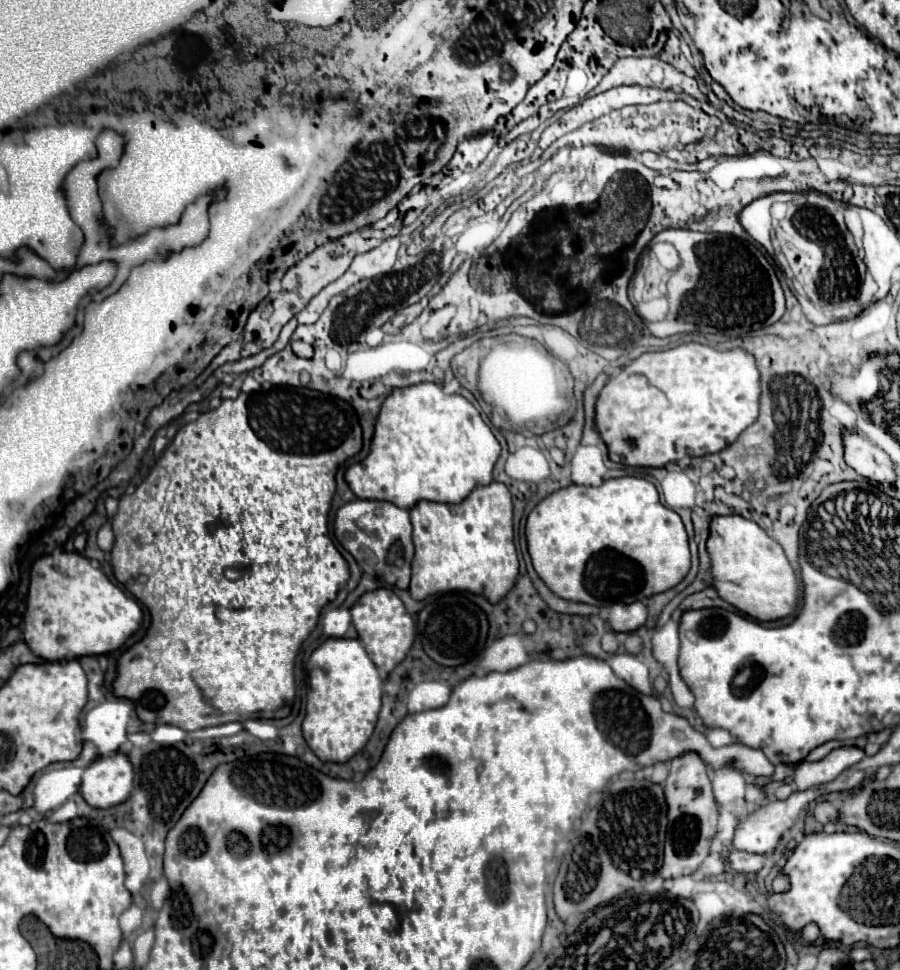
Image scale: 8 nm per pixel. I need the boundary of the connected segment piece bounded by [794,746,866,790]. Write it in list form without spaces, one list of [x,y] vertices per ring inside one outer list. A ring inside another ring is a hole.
[[[846,746],[846,748],[832,750],[828,756],[824,756],[818,762],[802,762],[794,770],[796,788],[798,790],[808,790],[812,786],[832,782],[834,778],[838,778],[840,772],[844,772],[848,766],[860,762],[864,756],[866,754],[860,748]]]

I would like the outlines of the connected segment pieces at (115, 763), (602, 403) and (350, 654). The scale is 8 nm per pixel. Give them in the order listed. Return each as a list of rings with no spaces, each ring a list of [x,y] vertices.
[[[126,754],[100,756],[82,776],[80,794],[94,808],[112,808],[128,800],[134,790],[134,766]]]
[[[688,342],[662,352],[646,352],[608,380],[596,402],[596,428],[608,444],[610,460],[660,468],[684,456],[706,456],[730,446],[760,414],[760,370],[742,348],[716,350]]]
[[[328,638],[310,656],[308,674],[310,692],[302,724],[304,738],[320,760],[344,764],[366,746],[374,732],[382,706],[382,680],[378,676],[378,668],[366,654],[360,640]]]

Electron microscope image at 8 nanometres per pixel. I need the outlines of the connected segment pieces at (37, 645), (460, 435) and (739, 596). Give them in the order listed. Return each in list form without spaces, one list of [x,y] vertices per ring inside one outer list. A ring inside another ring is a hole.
[[[78,552],[48,554],[34,562],[30,572],[30,592],[28,606],[24,612],[24,642],[30,650],[48,662],[68,662],[80,656],[100,656],[118,650],[134,632],[140,630],[144,622],[144,612],[140,604],[128,596],[122,588],[112,584],[108,576],[94,568],[90,560]]]
[[[424,382],[418,386],[396,388],[384,400],[376,422],[372,450],[362,462],[348,468],[346,482],[358,498],[392,502],[404,510],[414,508],[420,500],[460,504],[476,486],[486,486],[494,480],[492,472],[500,458],[500,450],[500,442],[472,402],[460,394],[444,394],[442,386],[434,382]]]
[[[714,516],[708,536],[714,588],[740,612],[760,622],[774,622],[794,614],[798,606],[798,578],[782,546],[756,522],[742,516]]]

